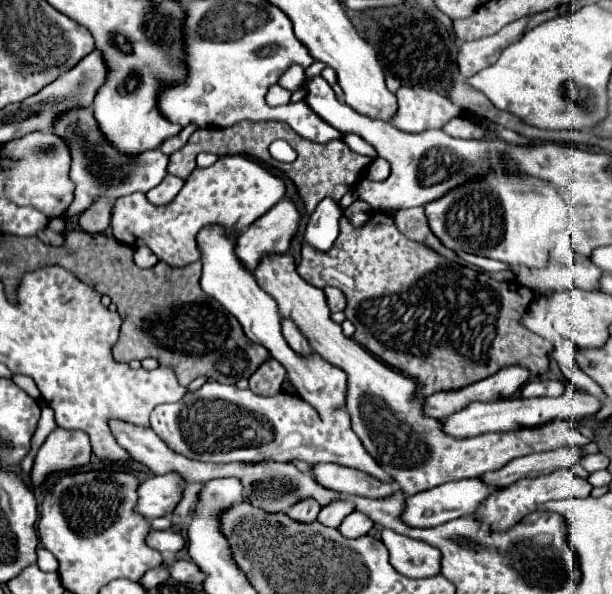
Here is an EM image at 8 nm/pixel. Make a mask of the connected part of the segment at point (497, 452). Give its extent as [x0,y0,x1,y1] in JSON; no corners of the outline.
[255,254,591,494]

